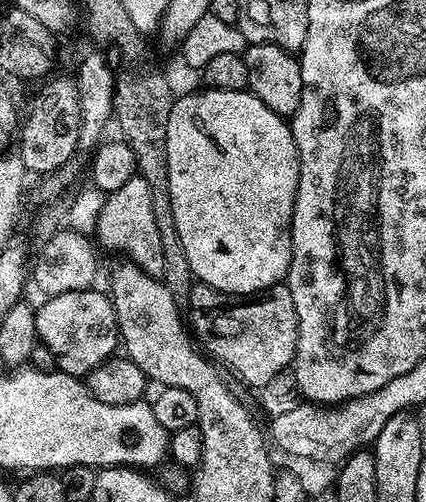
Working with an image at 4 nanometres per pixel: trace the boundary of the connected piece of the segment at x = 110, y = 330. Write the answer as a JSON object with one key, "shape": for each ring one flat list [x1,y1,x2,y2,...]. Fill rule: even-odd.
{"shape":[[88,289,86,291,52,295,44,298,42,300,43,304,38,304,35,312,35,324,37,325,37,333,39,334,38,342,43,343,50,349,55,358,56,368,65,372,66,375,74,375,76,377,90,375,91,371,112,358,120,346,121,340,115,306,111,304,110,298,104,292,102,295,101,292,95,290]]}

